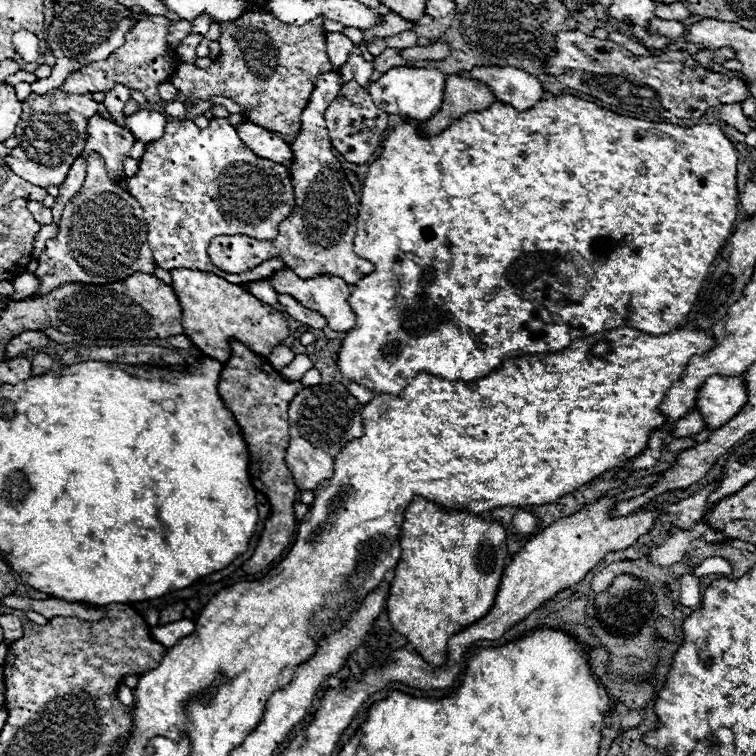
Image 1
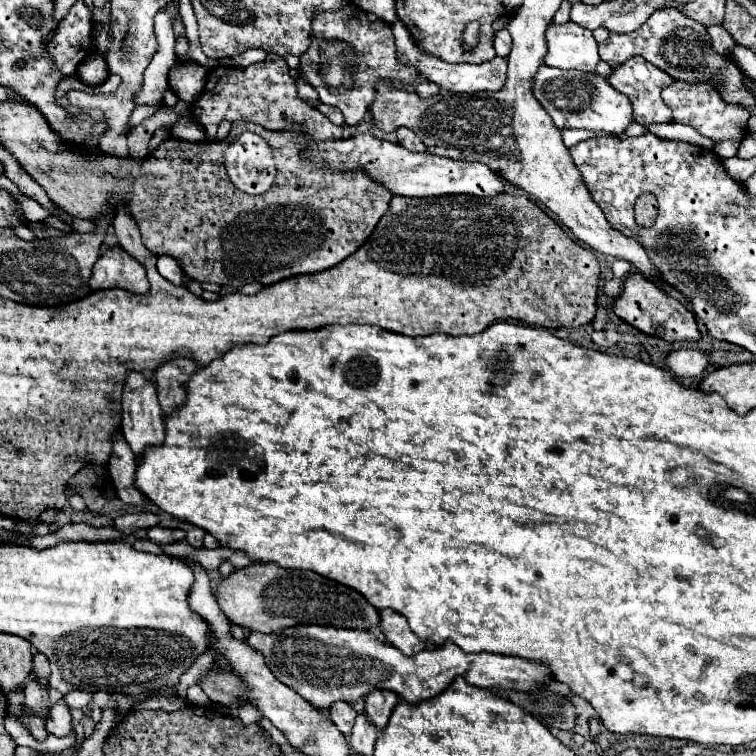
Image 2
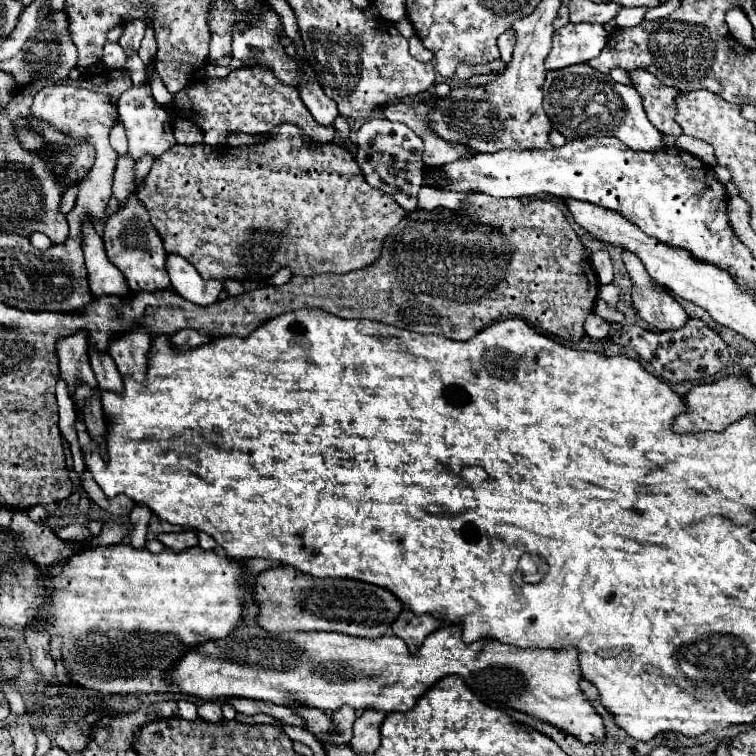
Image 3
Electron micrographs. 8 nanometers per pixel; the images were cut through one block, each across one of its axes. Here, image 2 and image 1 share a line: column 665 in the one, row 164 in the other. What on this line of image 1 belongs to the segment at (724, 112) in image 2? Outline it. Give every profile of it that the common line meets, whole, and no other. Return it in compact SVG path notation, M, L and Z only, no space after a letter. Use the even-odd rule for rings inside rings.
M98 154L90 156L80 192L64 206L58 236L48 240L46 250L38 256L34 276L40 284L34 296L46 296L64 284L110 284L132 272L154 272L154 266L140 204L108 178Z

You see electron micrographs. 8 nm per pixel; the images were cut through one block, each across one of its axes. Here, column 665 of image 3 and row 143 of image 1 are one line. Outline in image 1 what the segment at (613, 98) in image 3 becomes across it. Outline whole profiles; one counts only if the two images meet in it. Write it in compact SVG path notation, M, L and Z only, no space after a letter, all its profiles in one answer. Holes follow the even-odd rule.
M138 110L136 114L126 118L126 128L132 132L136 142L154 142L164 134L166 118L154 110Z

